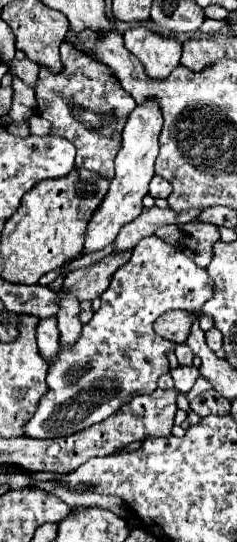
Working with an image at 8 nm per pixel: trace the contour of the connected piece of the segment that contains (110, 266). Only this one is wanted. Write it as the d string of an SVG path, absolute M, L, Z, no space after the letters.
M125 250L125 252L113 252L109 256L105 256L101 262L95 262L87 268L79 268L73 270L65 276L65 284L61 288L61 292L65 290L75 290L77 298L81 300L95 300L97 296L101 296L113 274L117 272L117 268L121 268L125 262L129 262L133 250Z

